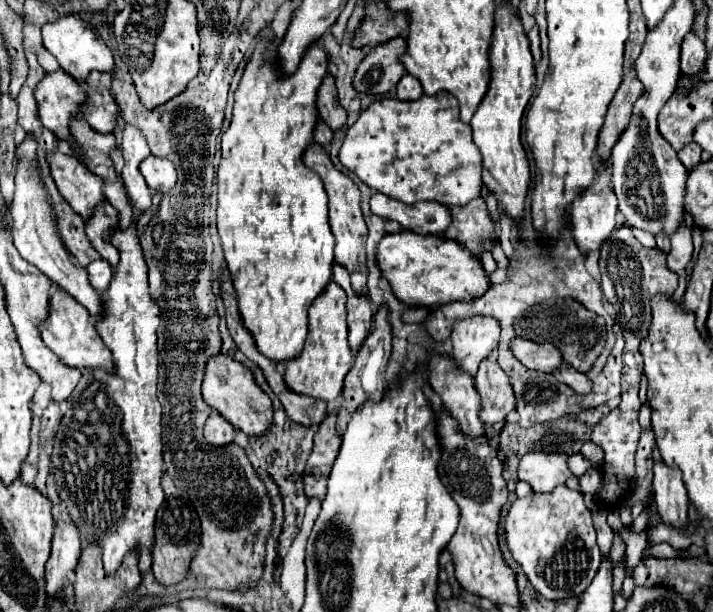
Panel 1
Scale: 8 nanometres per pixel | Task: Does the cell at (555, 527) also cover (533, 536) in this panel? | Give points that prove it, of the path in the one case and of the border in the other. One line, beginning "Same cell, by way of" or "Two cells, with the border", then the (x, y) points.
Same cell, by way of (544, 534)

